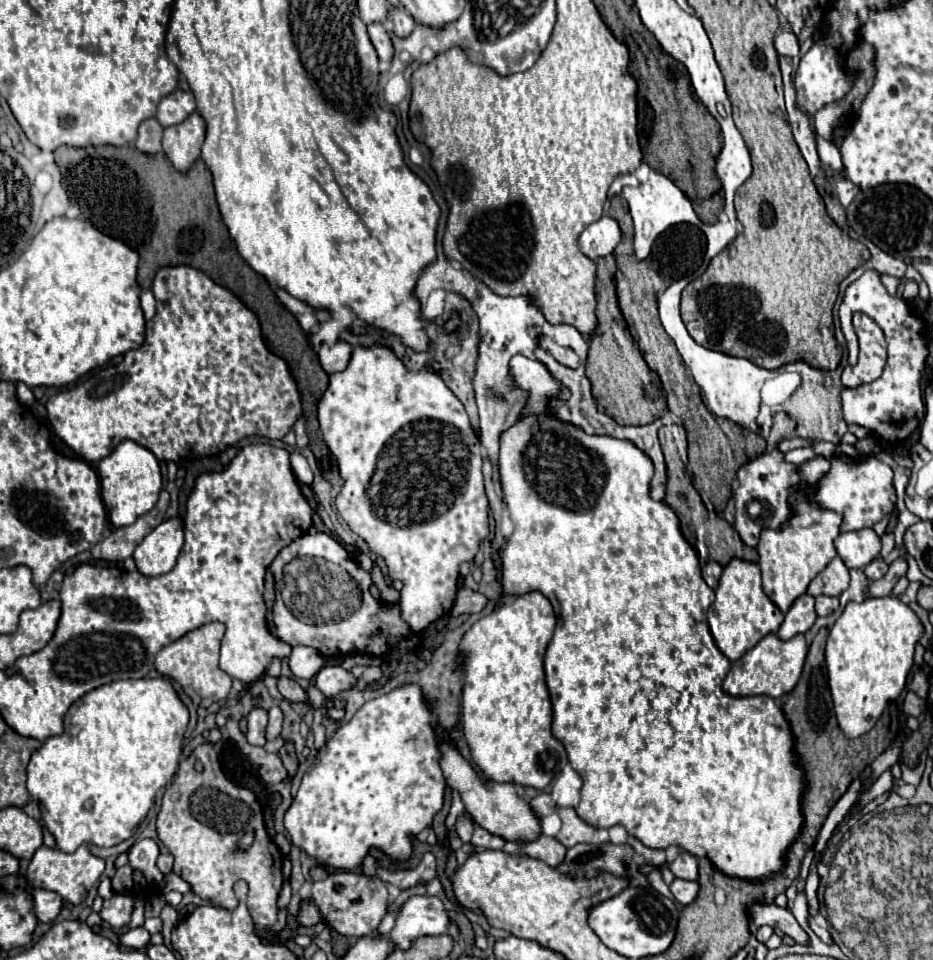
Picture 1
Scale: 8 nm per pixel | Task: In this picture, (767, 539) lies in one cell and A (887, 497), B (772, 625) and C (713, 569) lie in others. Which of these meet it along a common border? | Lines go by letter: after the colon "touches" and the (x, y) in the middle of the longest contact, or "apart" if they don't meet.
A: touches (820, 504)
B: touches (765, 592)
C: apart

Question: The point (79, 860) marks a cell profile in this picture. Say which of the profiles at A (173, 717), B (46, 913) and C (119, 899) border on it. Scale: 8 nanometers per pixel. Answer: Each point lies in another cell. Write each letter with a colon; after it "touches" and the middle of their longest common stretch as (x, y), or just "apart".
A: touches (74, 850)
B: touches (51, 890)
C: apart

